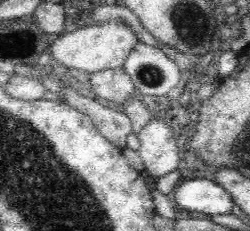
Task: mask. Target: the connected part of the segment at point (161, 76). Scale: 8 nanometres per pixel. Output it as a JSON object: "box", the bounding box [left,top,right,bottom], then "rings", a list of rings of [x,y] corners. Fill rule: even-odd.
{"box":[122,42,181,98],"rings":[[[137,42],[134,47],[122,67],[131,78],[138,95],[160,98],[177,87],[181,70],[176,61],[167,58],[155,46]]]}

